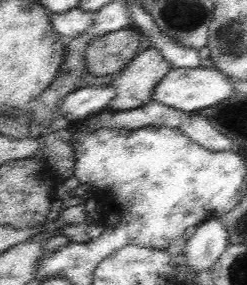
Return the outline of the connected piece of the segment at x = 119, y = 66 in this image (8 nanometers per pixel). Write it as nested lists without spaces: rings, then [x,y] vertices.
[[[127,27],[94,38],[86,48],[85,73],[105,76],[123,70],[145,45],[141,36],[137,28]]]

